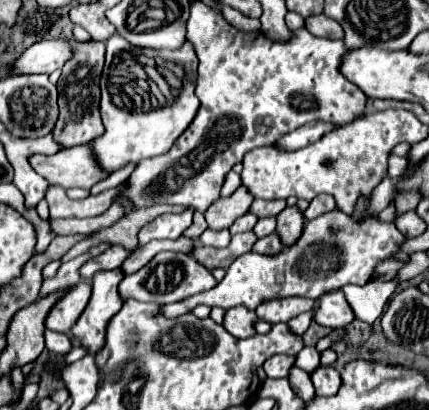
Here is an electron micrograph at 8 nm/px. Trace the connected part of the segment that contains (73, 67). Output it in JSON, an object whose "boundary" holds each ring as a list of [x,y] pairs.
{"boundary":[[[95,40],[89,44],[75,42],[75,54],[63,66],[63,74],[57,82],[59,120],[55,122],[55,128],[53,128],[53,140],[61,148],[89,144],[91,140],[99,138],[105,132],[103,122],[101,122],[101,114],[99,114],[99,98],[101,98],[99,76],[103,70],[103,62],[105,62],[105,44],[95,42]]]}

